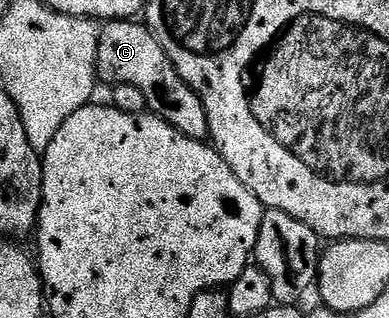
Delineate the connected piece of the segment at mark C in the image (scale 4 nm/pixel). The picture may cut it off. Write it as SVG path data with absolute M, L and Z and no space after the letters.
M107 21L102 24L97 49L97 75L107 85L133 85L145 93L147 111L164 119L190 139L206 140L211 134L201 97L177 73L173 61L161 49L157 37L139 21Z

